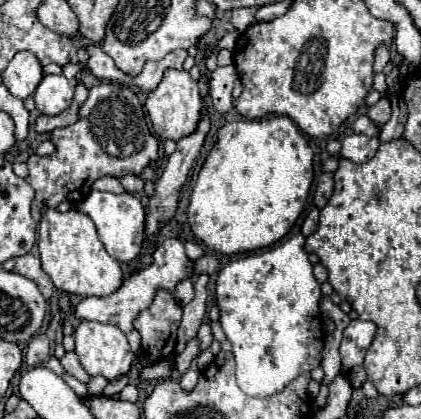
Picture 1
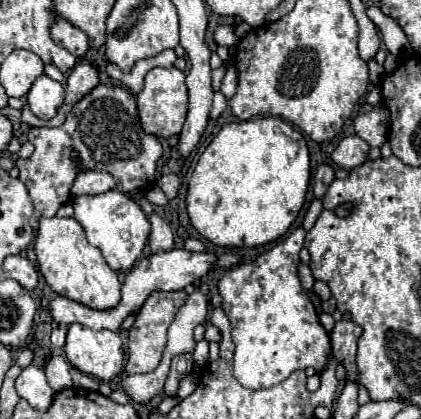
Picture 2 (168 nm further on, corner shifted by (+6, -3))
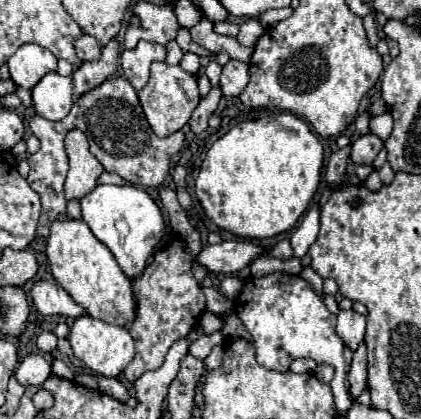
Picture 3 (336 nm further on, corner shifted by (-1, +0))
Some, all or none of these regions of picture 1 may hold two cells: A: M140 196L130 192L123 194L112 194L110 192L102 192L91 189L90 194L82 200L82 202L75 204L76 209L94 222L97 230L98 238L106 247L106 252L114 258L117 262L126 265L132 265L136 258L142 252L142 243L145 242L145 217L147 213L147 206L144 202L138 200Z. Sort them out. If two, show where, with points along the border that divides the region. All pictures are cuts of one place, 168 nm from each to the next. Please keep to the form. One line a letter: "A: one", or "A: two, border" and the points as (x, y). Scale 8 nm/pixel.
A: one

